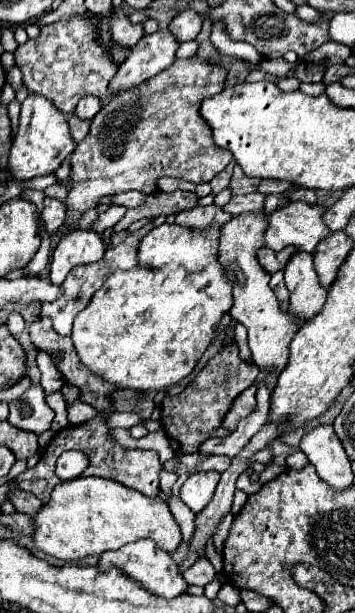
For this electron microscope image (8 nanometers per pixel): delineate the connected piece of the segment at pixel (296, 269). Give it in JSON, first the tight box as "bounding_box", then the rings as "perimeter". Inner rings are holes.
{"bounding_box":[284,249,328,325],"perimeter":[[[298,249],[284,269],[284,283],[290,291],[288,311],[298,317],[300,325],[320,313],[326,303],[328,291],[318,283],[318,275],[312,265],[312,255],[302,253]]]}

